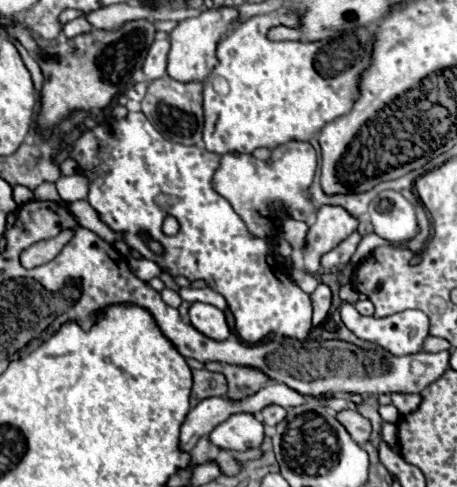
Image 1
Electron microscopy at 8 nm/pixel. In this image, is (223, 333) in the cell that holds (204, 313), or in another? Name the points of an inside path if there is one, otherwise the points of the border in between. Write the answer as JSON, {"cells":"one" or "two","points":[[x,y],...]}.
{"cells":"one","points":[[216,313]]}

